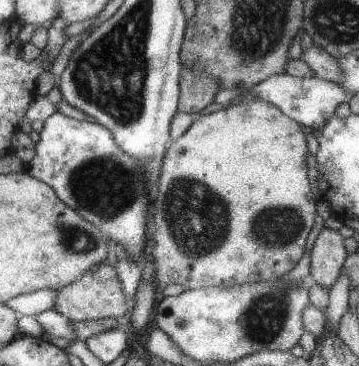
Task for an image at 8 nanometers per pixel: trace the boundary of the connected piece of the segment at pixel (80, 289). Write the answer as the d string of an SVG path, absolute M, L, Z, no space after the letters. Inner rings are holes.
M102 263L99 266L86 270L72 283L61 287L54 297L52 310L61 313L70 321L88 321L104 318L120 318L128 314L130 309L126 293L122 291L121 280L112 265Z

